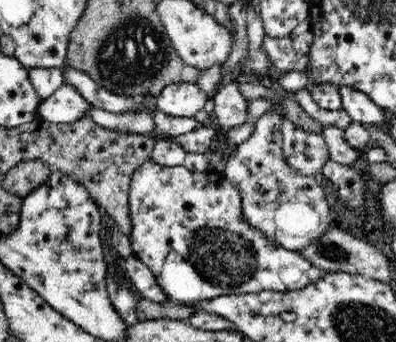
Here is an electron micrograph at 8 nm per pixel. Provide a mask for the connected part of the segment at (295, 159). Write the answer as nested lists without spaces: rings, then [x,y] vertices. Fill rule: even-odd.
[[[275,104],[272,110],[283,118],[282,147],[283,155],[289,167],[303,176],[319,172],[330,160],[327,144],[322,134],[307,133],[295,126],[285,117],[285,108]]]

